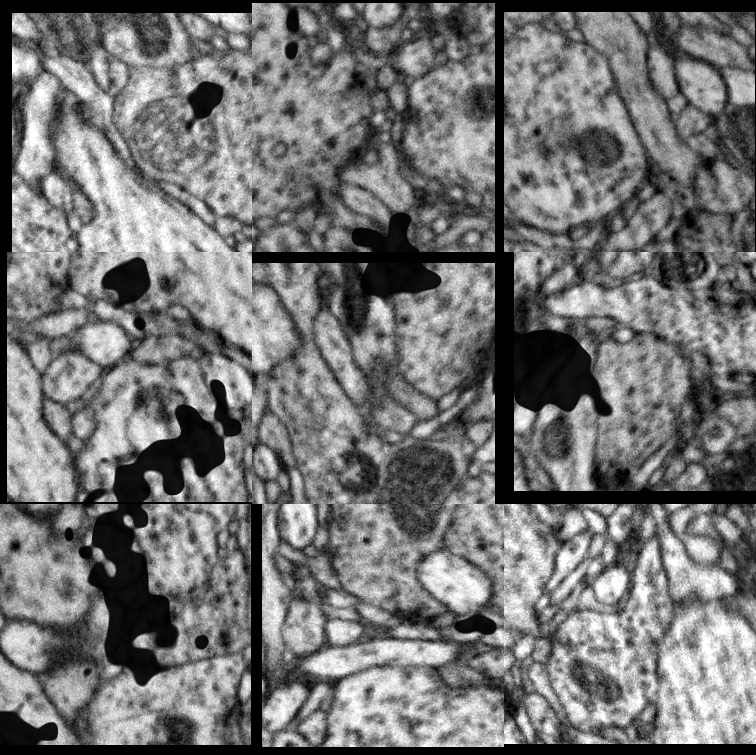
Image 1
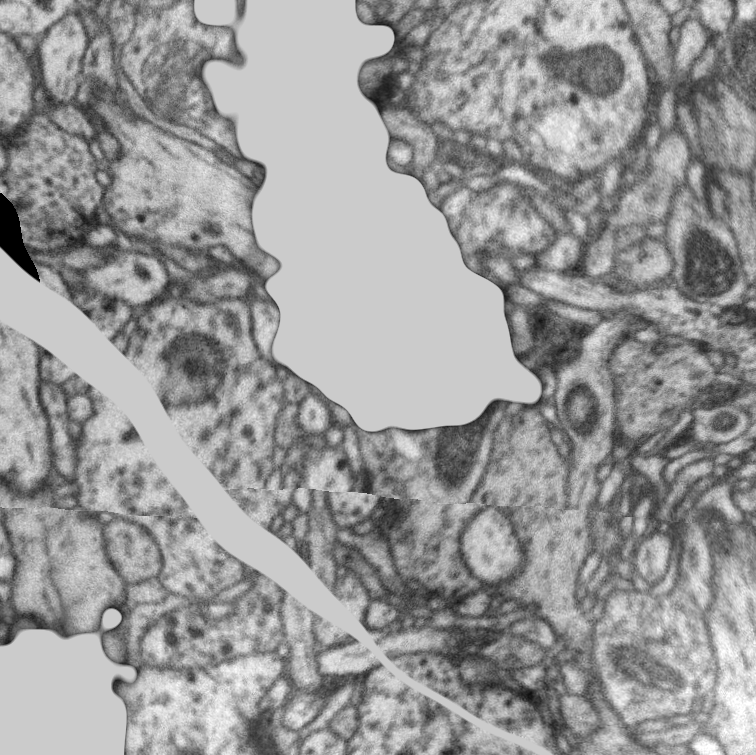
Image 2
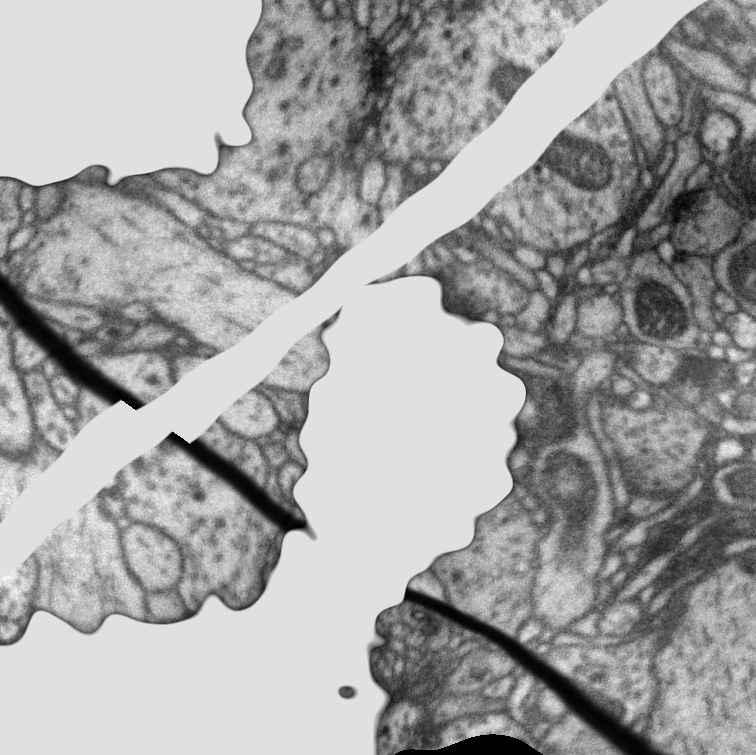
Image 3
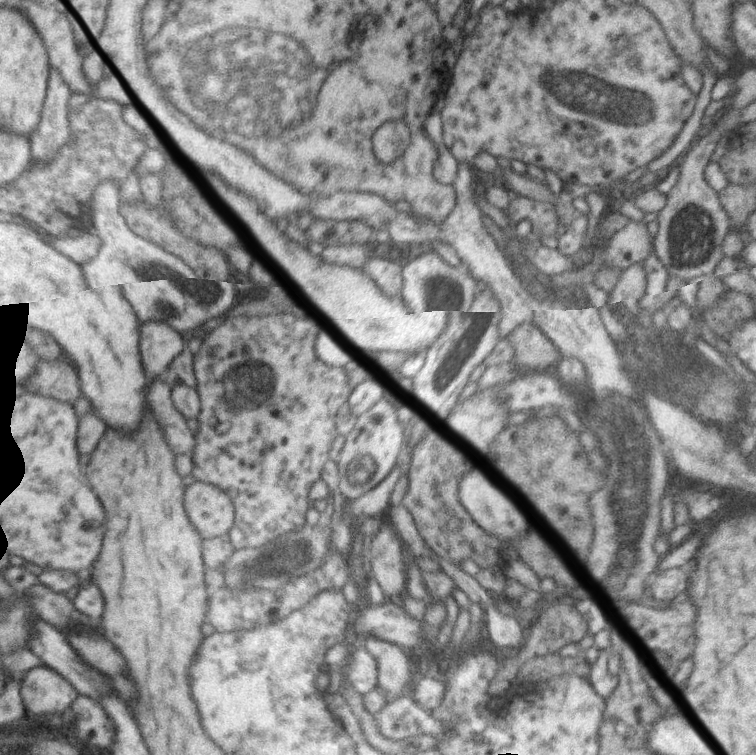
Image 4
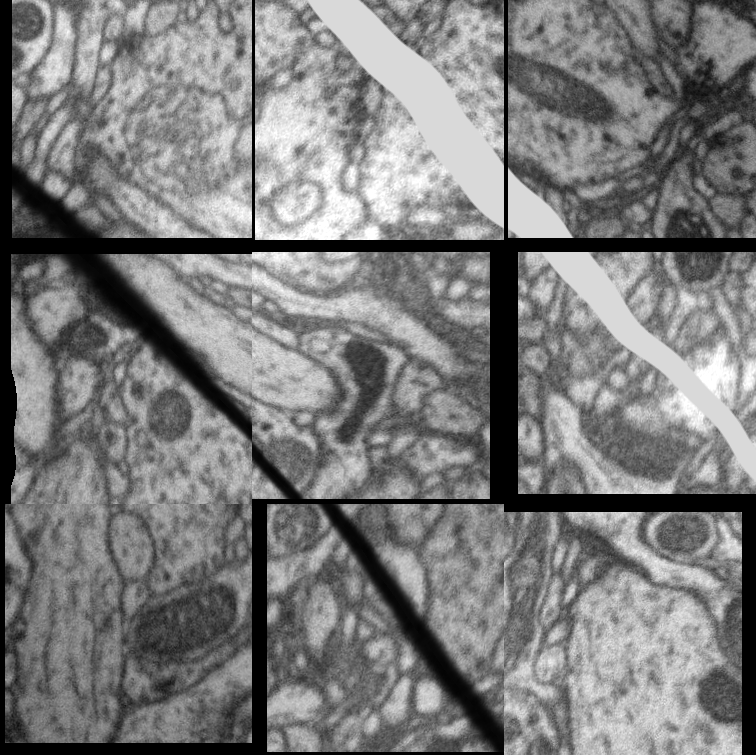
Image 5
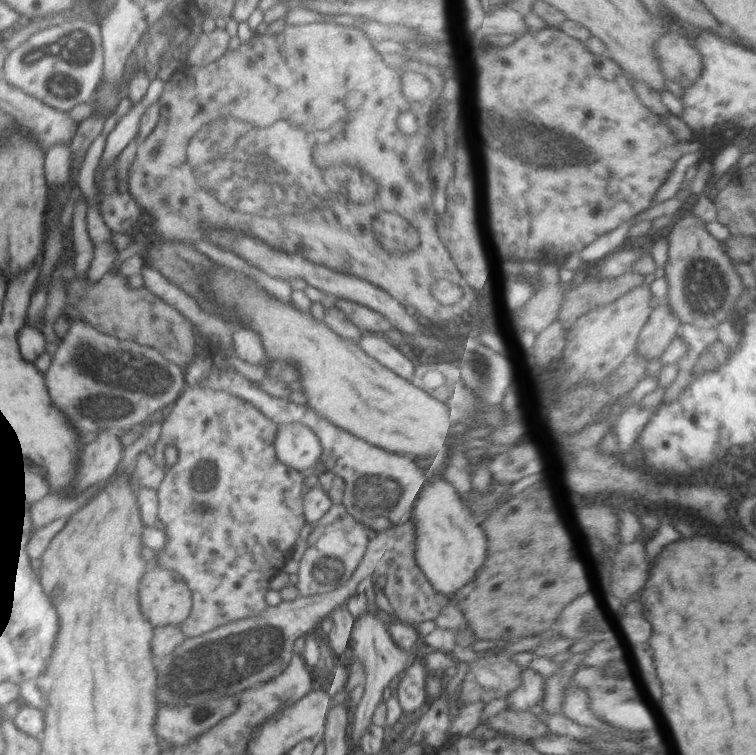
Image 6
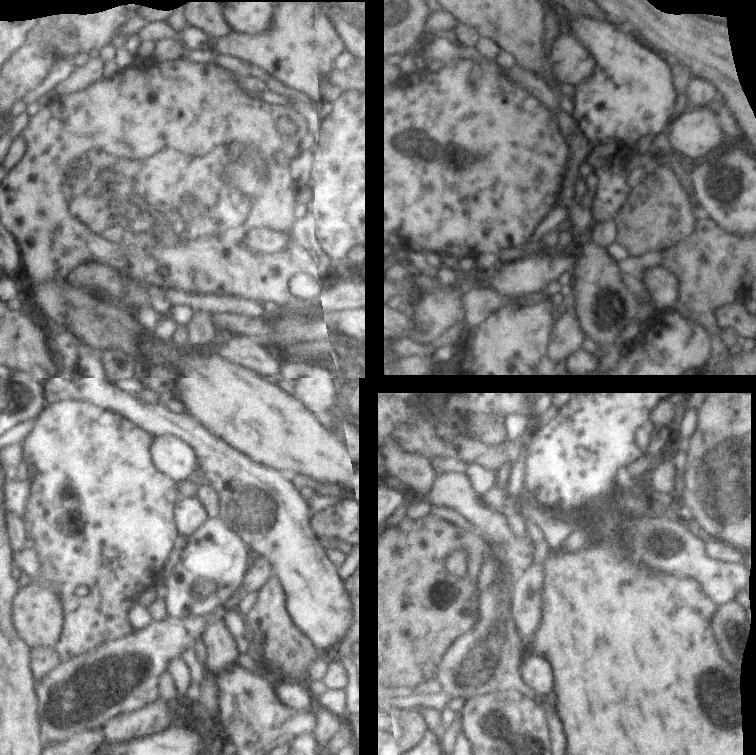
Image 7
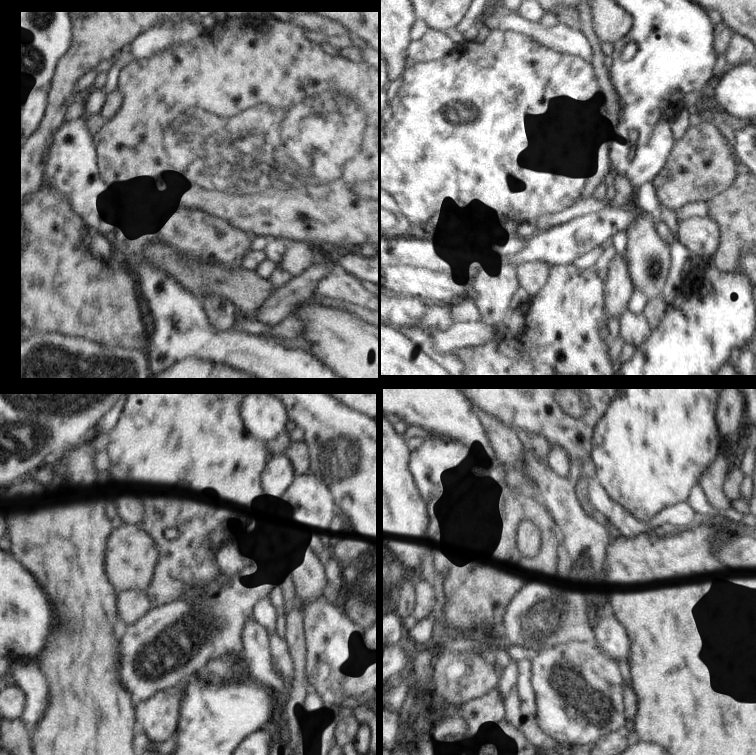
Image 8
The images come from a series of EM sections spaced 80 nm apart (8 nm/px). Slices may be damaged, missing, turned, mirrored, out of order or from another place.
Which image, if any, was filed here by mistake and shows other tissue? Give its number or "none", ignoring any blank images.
none

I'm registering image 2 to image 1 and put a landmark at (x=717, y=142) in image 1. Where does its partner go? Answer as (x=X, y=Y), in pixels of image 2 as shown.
(x=718, y=59)

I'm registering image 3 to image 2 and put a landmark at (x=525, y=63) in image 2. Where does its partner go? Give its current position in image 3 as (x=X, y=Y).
(x=493, y=85)

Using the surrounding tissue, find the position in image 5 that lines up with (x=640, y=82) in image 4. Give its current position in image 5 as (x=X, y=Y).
(x=612, y=85)

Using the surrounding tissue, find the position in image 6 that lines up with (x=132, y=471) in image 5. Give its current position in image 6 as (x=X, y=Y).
(x=162, y=523)

